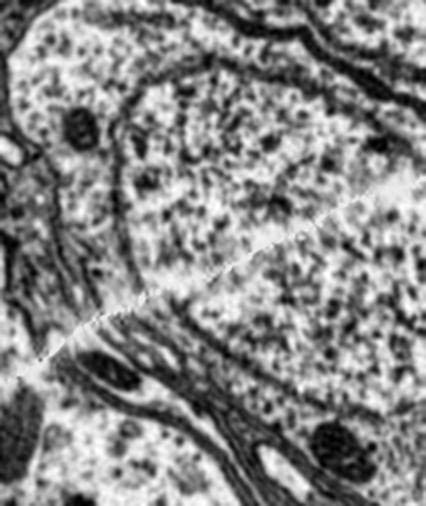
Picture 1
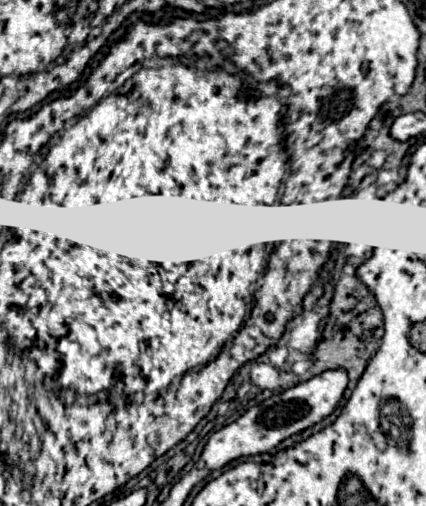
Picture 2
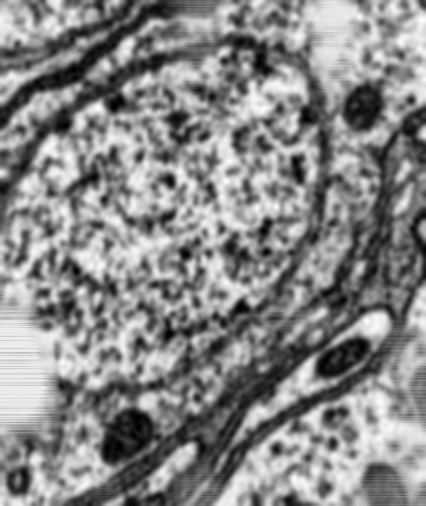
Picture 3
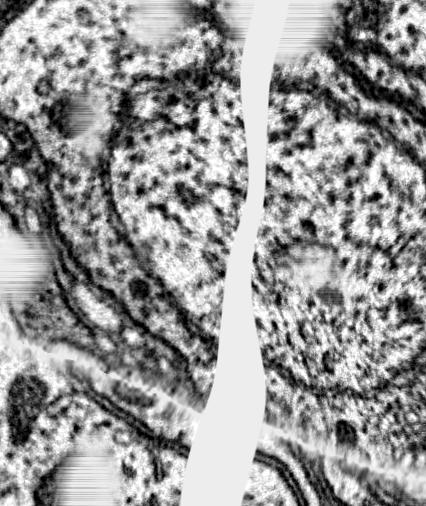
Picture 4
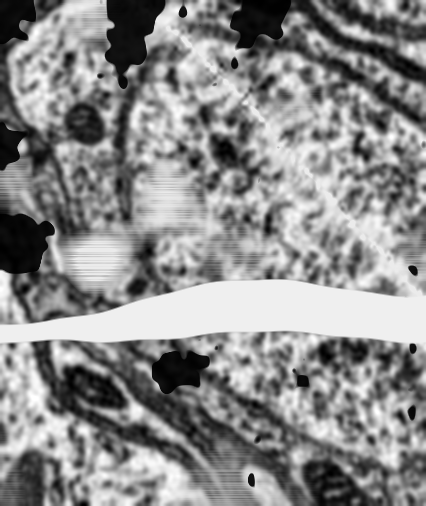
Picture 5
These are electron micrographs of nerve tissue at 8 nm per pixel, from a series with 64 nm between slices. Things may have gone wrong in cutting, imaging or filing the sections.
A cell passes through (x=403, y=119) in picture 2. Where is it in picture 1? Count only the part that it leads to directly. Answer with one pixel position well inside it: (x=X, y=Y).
(x=12, y=153)

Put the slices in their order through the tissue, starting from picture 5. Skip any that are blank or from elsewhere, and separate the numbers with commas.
5, 1, 3, 4, 2

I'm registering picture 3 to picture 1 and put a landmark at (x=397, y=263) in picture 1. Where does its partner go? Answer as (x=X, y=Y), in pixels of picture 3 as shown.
(x=69, y=246)

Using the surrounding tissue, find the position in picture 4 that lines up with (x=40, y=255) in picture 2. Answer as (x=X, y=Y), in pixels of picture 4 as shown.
(x=386, y=268)

